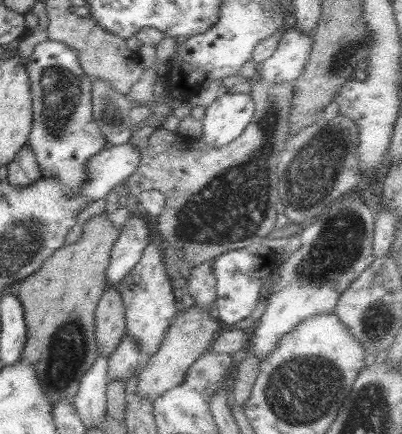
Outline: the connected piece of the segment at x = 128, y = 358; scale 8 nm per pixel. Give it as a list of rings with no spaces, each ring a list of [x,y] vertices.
[[[124,336],[114,354],[108,360],[108,378],[110,382],[128,382],[139,366],[144,354],[140,352],[134,337]]]

